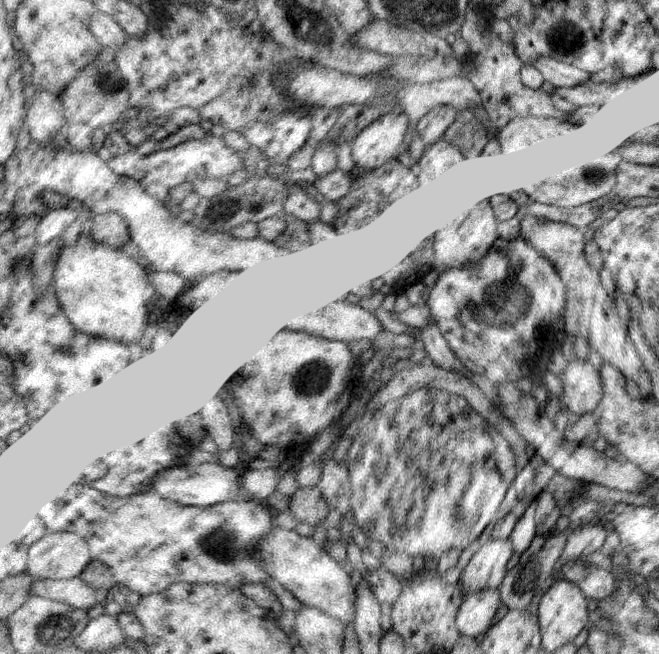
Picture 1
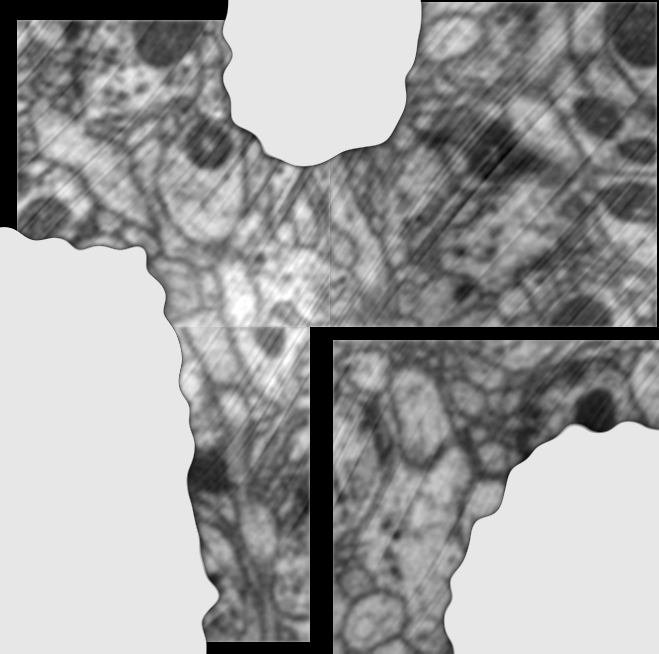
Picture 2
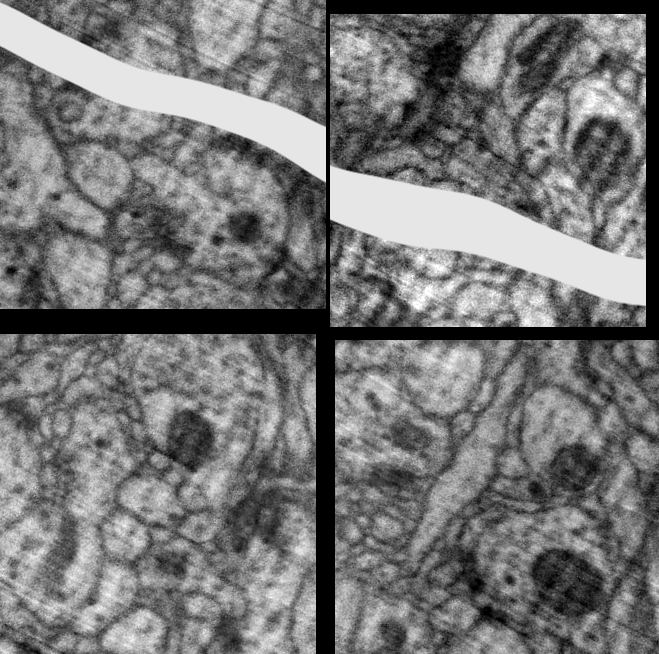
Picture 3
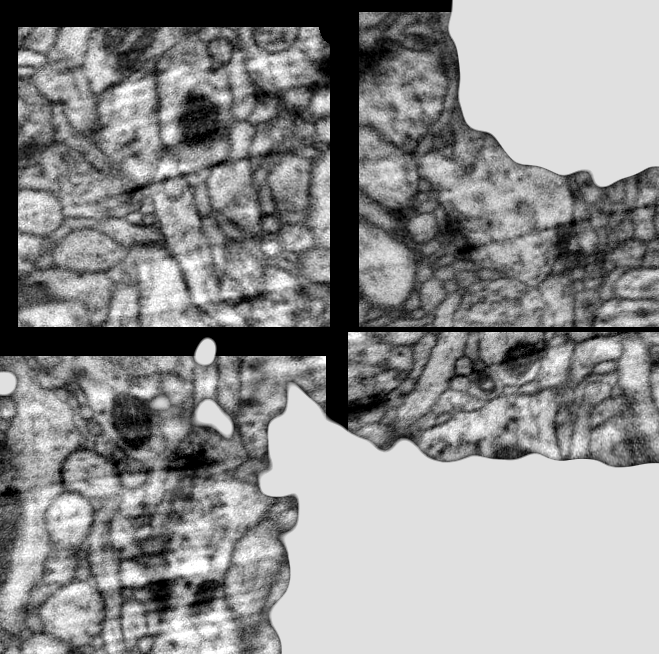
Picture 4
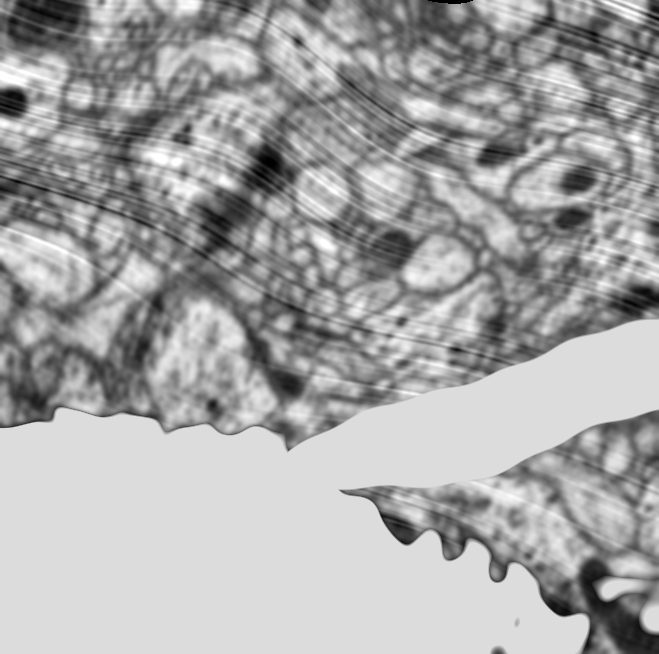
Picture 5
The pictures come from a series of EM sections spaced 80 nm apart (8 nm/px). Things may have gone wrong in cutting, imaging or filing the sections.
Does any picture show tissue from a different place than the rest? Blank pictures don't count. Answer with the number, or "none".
none

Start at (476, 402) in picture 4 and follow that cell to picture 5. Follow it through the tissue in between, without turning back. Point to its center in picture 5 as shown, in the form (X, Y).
(550, 262)

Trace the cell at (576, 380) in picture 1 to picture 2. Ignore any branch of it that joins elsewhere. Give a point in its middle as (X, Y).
(302, 441)

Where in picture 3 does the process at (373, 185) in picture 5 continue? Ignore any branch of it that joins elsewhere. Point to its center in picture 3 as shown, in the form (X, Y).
(486, 303)

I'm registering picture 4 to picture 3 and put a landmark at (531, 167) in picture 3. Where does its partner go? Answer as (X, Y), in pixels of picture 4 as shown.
(124, 156)

